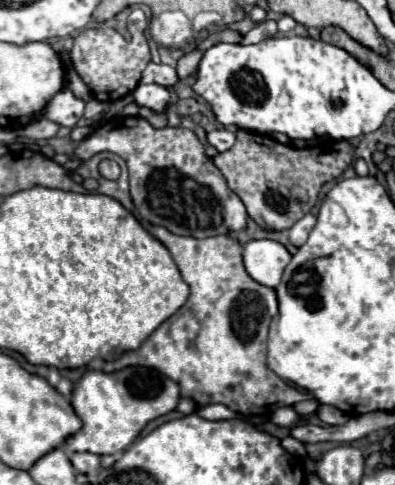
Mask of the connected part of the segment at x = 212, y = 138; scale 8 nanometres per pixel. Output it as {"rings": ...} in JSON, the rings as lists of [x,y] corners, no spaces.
{"rings":[[[213,129],[207,133],[207,143],[213,145],[217,151],[227,151],[235,143],[235,133],[229,129]]]}

